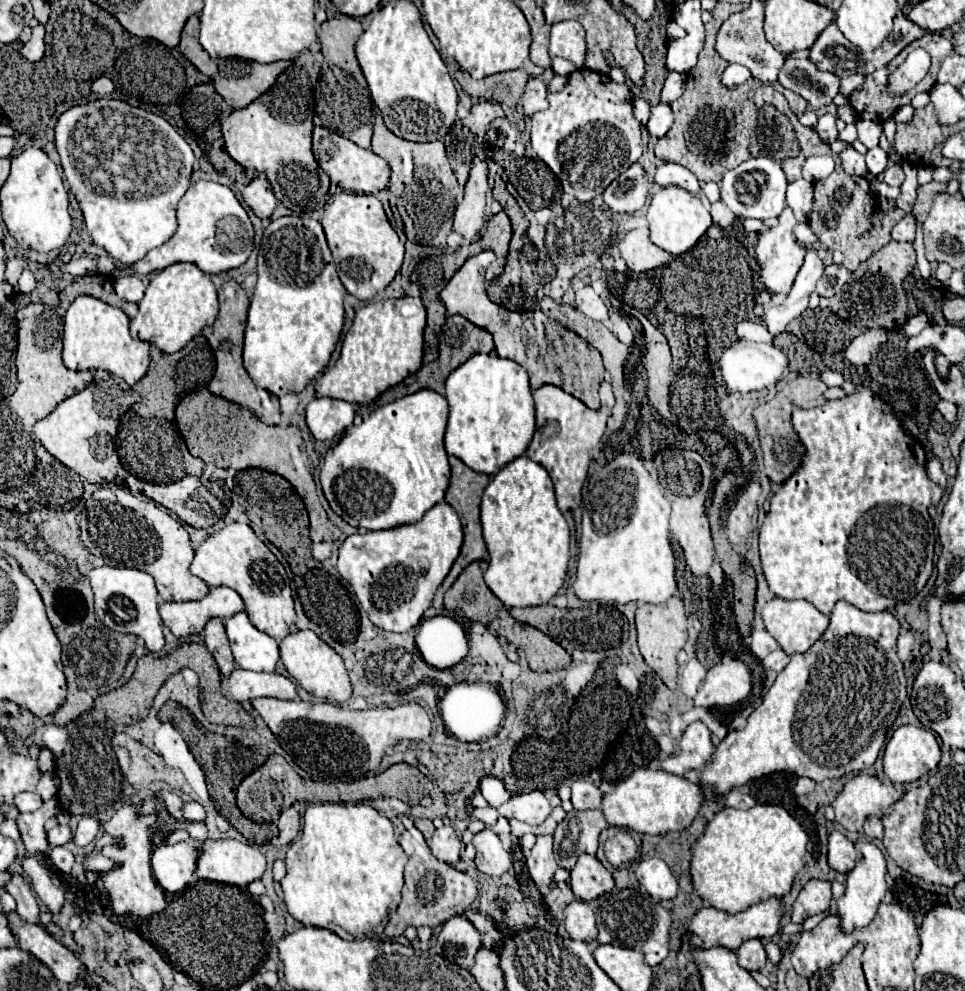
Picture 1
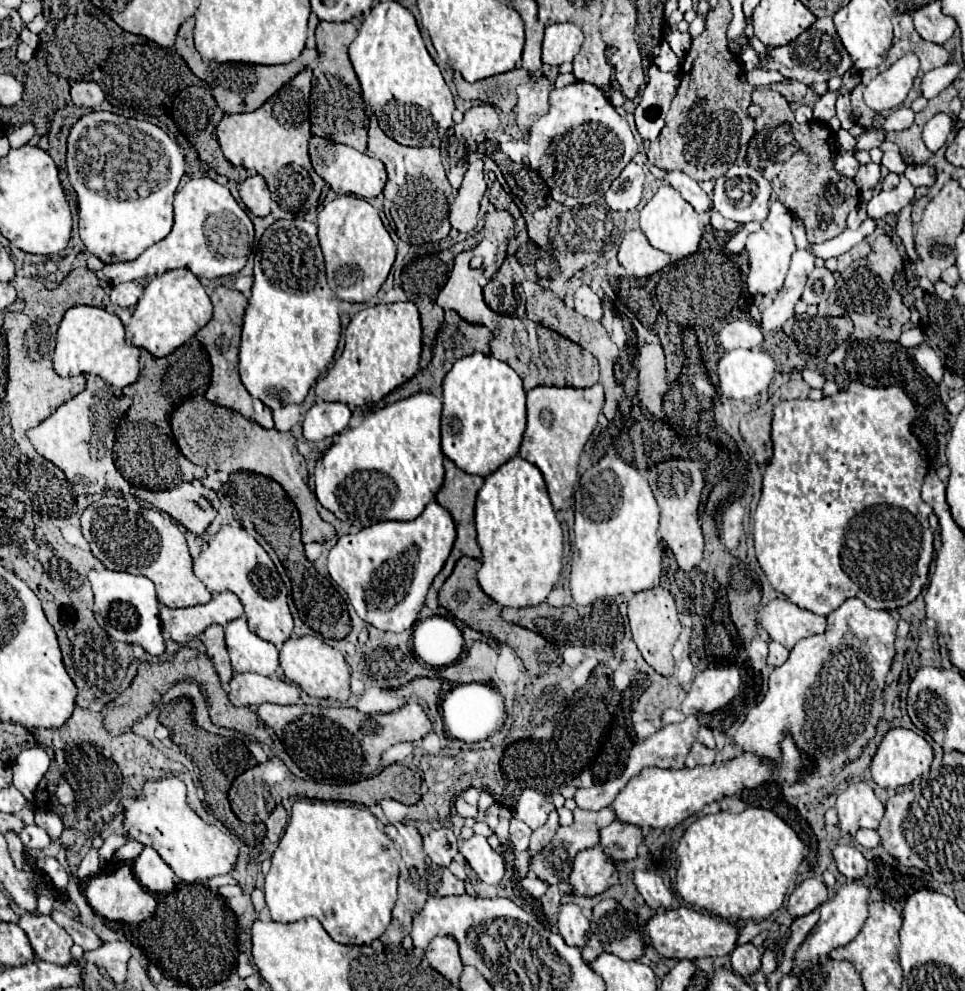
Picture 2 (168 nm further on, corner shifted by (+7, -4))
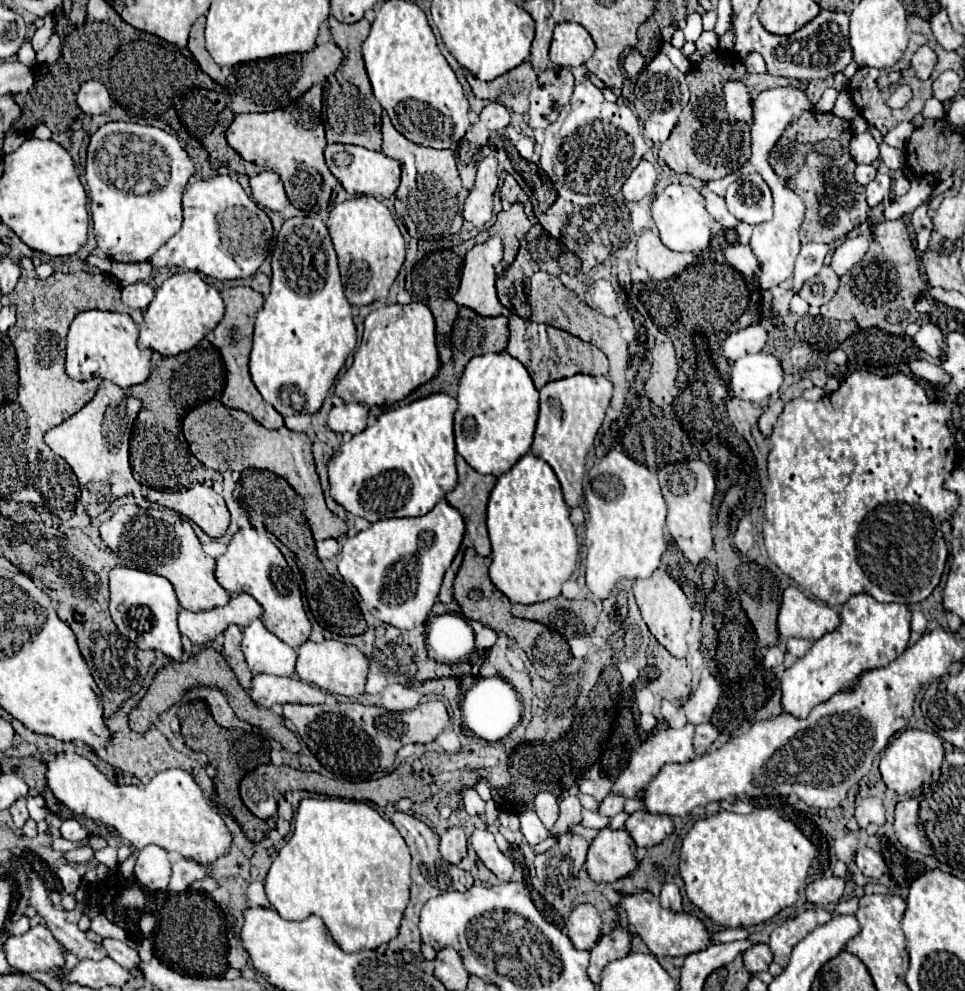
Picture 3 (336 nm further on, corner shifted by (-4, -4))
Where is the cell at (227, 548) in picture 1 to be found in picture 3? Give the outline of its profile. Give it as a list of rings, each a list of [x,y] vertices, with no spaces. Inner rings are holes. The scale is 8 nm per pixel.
[[[240,528],[234,538],[228,544],[228,550],[224,556],[216,560],[216,580],[228,594],[240,594],[246,592],[256,598],[256,602],[262,606],[262,622],[278,636],[282,642],[286,642],[292,648],[298,648],[304,644],[310,636],[310,622],[304,612],[302,594],[298,588],[298,582],[282,556],[282,552],[270,542],[268,536],[258,534],[254,528]]]

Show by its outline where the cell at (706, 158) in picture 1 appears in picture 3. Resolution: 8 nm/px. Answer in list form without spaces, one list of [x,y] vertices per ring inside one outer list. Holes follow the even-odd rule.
[[[710,52],[702,58],[696,68],[692,68],[686,76],[690,88],[690,100],[682,110],[676,128],[670,138],[660,148],[660,160],[674,172],[690,174],[702,182],[718,180],[728,176],[730,172],[740,170],[750,158],[750,126],[732,122],[724,108],[724,80],[744,80],[748,84],[748,94],[754,100],[762,90],[792,86],[792,88],[808,88],[808,82],[796,82],[788,78],[774,78],[770,74],[752,74],[748,76],[744,64],[736,56],[736,52]]]

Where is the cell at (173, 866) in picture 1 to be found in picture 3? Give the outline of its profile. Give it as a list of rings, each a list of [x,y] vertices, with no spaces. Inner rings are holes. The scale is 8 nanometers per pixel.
[[[146,846],[136,854],[134,876],[138,884],[150,892],[168,890],[172,876],[172,864],[168,852],[160,846]]]

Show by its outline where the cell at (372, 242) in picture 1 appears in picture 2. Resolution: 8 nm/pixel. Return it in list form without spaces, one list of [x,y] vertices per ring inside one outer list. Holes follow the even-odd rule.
[[[343,194],[319,210],[317,226],[327,280],[337,298],[347,302],[369,302],[375,298],[395,262],[395,242],[385,230],[379,212],[369,202]]]

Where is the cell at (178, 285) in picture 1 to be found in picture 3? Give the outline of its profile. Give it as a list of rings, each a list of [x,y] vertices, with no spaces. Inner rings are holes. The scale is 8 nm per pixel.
[[[176,272],[174,276],[170,276],[168,280],[164,280],[164,284],[156,290],[154,300],[150,302],[148,310],[144,312],[144,322],[140,324],[140,338],[138,338],[138,346],[140,348],[150,348],[160,352],[162,356],[176,356],[180,352],[188,352],[192,350],[210,330],[216,328],[216,324],[222,320],[224,316],[224,302],[218,294],[218,290],[212,284],[206,284],[196,272]]]

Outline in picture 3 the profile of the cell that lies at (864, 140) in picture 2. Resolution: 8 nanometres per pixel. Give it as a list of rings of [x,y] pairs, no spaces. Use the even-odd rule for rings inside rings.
[[[900,122],[898,126],[894,126],[890,132],[886,132],[882,136],[882,142],[888,144],[888,146],[894,146],[894,148],[904,148],[906,142],[910,140],[910,134],[912,134],[914,126],[910,122]]]

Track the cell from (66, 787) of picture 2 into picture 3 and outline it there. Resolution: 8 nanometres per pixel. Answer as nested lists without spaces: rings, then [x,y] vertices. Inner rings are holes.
[[[58,754],[54,760],[48,762],[46,772],[48,788],[52,794],[68,806],[74,814],[92,818],[96,822],[102,822],[106,826],[114,826],[122,838],[126,838],[130,844],[134,844],[136,852],[142,848],[156,844],[168,852],[178,852],[188,860],[194,860],[198,864],[212,864],[220,856],[226,856],[232,846],[232,832],[224,824],[224,820],[208,806],[200,786],[196,784],[194,776],[186,770],[164,770],[156,774],[148,784],[140,786],[126,786],[126,784],[112,784],[100,770],[96,770],[86,758],[78,754]]]

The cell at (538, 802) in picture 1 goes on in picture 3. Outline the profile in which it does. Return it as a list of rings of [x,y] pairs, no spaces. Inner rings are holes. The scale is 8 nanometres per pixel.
[[[540,792],[534,798],[534,812],[542,820],[542,824],[550,830],[558,818],[558,800],[550,792]]]

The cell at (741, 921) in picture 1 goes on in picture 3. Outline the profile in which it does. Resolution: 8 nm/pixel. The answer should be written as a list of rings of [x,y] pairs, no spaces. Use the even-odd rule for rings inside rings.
[[[636,892],[636,894],[620,894],[620,906],[628,914],[628,922],[634,926],[634,932],[644,940],[644,944],[650,948],[656,956],[688,956],[694,952],[702,952],[712,942],[712,932],[706,928],[706,924],[686,912],[668,912],[660,906],[658,898],[650,892]]]

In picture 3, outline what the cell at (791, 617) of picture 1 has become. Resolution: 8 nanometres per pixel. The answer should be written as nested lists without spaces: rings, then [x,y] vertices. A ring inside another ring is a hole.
[[[786,588],[778,612],[778,632],[784,638],[818,640],[840,626],[840,616],[826,604],[806,598],[798,588]]]

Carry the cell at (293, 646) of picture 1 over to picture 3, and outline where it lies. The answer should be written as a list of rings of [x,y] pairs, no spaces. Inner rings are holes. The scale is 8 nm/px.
[[[336,639],[324,640],[324,642],[308,640],[298,648],[296,672],[298,672],[300,680],[314,684],[330,694],[358,698],[364,692],[366,674],[368,674],[368,660],[356,646],[342,644]]]

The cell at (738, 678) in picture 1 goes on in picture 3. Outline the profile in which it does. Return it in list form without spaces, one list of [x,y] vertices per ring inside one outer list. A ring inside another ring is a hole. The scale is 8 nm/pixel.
[[[706,676],[704,680],[700,680],[700,686],[684,706],[688,722],[702,724],[704,718],[710,718],[720,696],[722,696],[722,686],[714,676]]]

